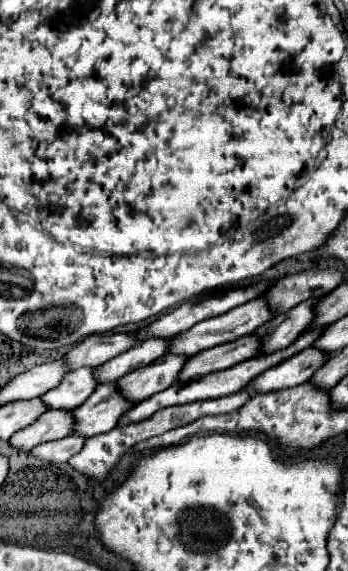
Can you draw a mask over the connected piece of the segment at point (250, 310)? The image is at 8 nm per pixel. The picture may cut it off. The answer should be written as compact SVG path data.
M257 297L253 301L247 301L219 317L211 317L207 321L201 321L197 325L193 325L189 331L179 333L179 337L175 337L173 345L171 345L171 353L179 353L179 355L193 355L199 353L201 349L211 349L215 345L227 343L227 341L235 341L243 335L251 335L255 333L255 329L259 329L259 325L265 325L267 321L271 321L275 317L275 309L271 309L271 305L267 305L265 297Z

